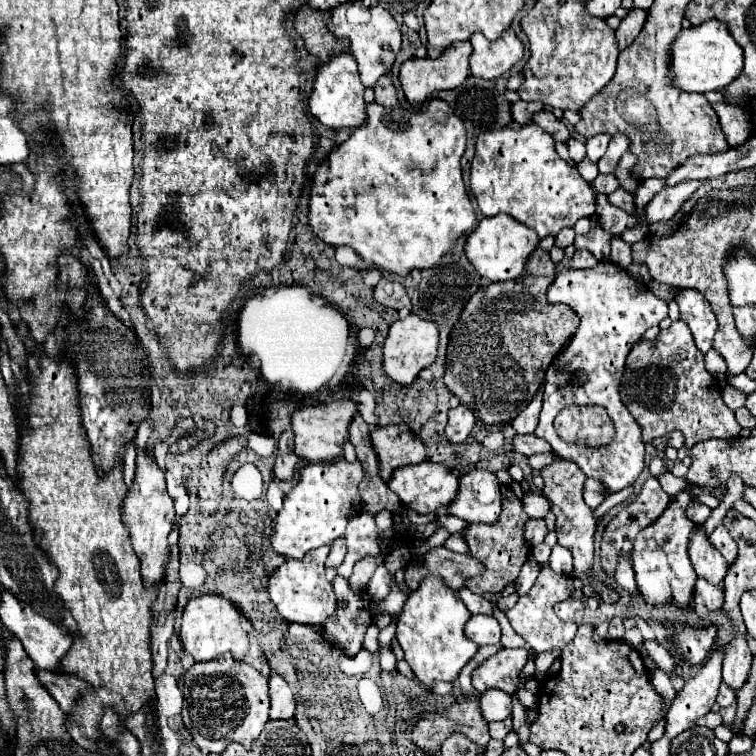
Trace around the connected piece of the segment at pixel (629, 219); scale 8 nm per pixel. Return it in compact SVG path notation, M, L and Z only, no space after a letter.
M596 195L596 215L600 217L600 227L610 235L622 235L626 229L636 227L640 223L638 209L634 209L632 213L626 213L610 205L606 195Z

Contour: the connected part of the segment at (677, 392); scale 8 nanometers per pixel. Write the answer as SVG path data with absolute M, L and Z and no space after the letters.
M684 321L672 323L670 329L660 331L654 341L640 339L628 353L622 377L622 401L642 427L642 439L646 443L670 431L682 431L684 446L688 449L712 437L738 437L742 427L722 401L718 389L720 385L706 371L704 355L694 345L692 333Z

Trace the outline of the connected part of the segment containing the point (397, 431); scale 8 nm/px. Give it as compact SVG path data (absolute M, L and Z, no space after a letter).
M406 425L374 429L370 433L370 443L378 455L378 469L384 483L390 481L390 475L396 467L422 463L426 459L424 443L414 437Z

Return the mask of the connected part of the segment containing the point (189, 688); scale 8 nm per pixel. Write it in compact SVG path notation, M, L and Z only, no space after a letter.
M222 655L218 659L206 661L206 663L194 663L184 675L180 683L182 695L184 695L184 707L182 707L182 721L188 733L192 735L192 741L196 747L204 753L222 753L228 743L240 743L246 749L252 747L252 741L260 735L264 729L264 723L270 719L270 699L266 699L266 677L260 675L254 667L250 667L244 661L236 661L232 655Z

